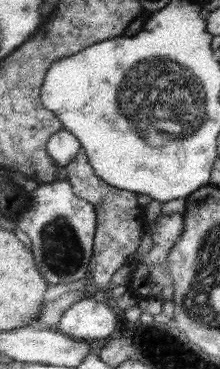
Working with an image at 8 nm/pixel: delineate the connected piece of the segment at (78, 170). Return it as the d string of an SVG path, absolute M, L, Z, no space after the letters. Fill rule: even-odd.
M82 149L76 157L64 167L68 174L68 182L72 183L72 190L76 195L88 202L92 202L98 215L98 230L96 231L95 259L89 283L93 287L104 289L111 284L112 276L118 269L128 263L130 255L138 249L140 235L142 235L142 211L138 207L134 192L121 190L104 183L103 179L95 174L94 168Z

